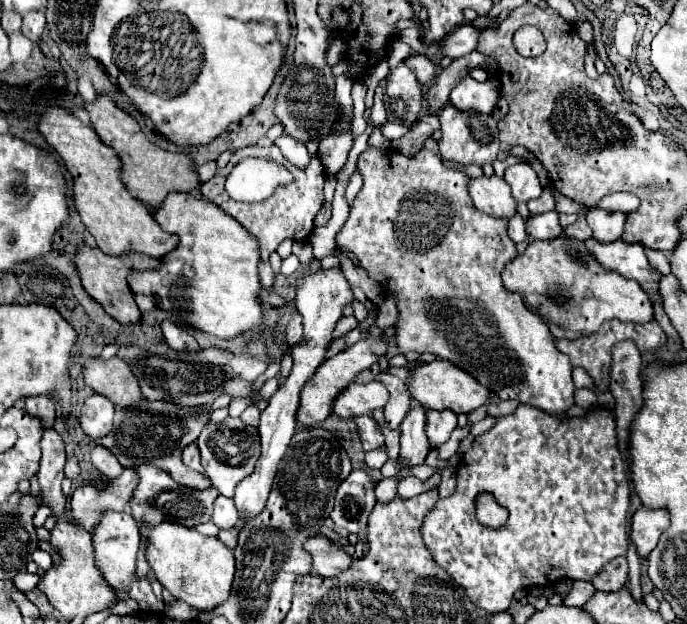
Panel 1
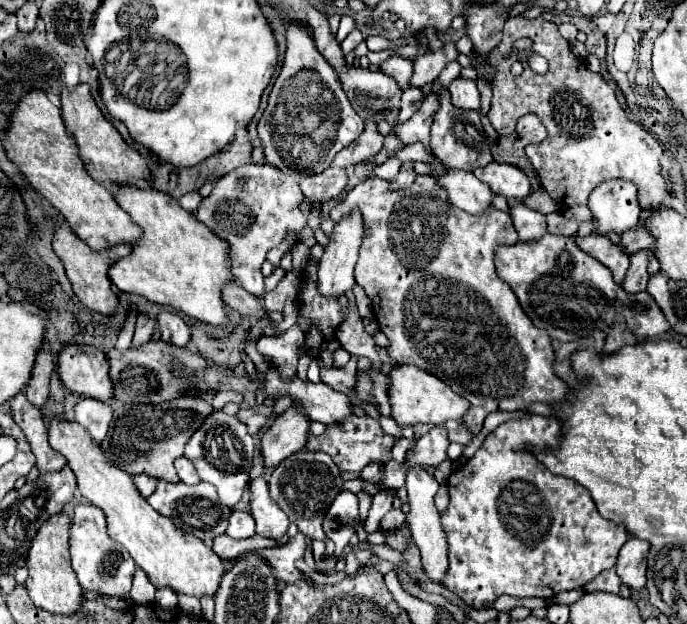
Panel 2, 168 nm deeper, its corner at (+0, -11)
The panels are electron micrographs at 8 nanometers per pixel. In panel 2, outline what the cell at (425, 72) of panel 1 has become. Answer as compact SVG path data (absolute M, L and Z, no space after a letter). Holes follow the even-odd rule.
M391 55L383 65L381 71L385 75L391 75L393 79L397 79L397 83L403 87L403 91L407 91L411 87L411 71L413 71L413 61L399 57L399 55Z

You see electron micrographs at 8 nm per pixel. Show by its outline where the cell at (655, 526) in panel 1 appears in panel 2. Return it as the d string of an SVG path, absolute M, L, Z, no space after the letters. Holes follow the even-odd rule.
M629 537L619 551L615 571L621 577L621 581L633 591L645 585L647 551L649 551L649 545L645 543L645 539L635 539L635 537Z

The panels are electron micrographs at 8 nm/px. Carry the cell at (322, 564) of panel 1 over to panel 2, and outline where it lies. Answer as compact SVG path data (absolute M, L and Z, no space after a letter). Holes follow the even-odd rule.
M293 539L281 547L261 549L261 557L275 569L275 577L287 583L305 581L305 573L295 565L299 559L305 557L305 541L293 543Z

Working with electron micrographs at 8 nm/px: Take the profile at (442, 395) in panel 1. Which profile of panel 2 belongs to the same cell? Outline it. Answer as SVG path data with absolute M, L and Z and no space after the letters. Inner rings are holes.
M399 365L389 373L389 379L391 379L391 389L389 389L391 417L397 421L399 427L415 425L415 423L443 425L449 419L461 421L463 415L467 413L467 407L471 407L467 399L455 395L455 391L451 391L451 387L447 387L439 377L421 371L415 365Z

